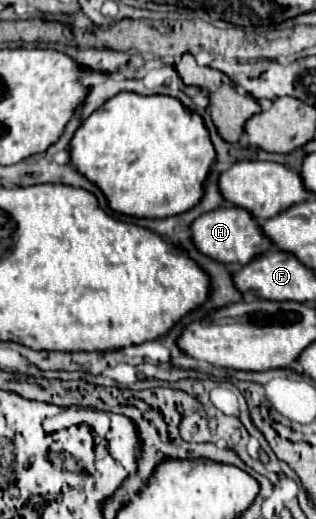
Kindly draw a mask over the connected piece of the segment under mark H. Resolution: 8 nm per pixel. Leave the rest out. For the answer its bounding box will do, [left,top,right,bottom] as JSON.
[190,204,272,266]

